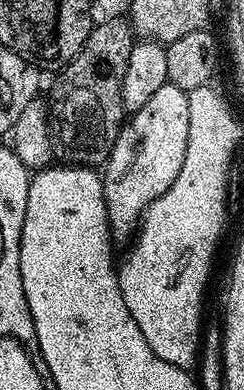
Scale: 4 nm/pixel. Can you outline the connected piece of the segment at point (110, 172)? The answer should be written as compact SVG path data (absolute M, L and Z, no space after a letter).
M168 84L159 87L154 97L122 124L115 147L103 166L105 206L114 238L132 238L148 205L175 183L175 175L179 175L187 155L190 123L188 92Z

